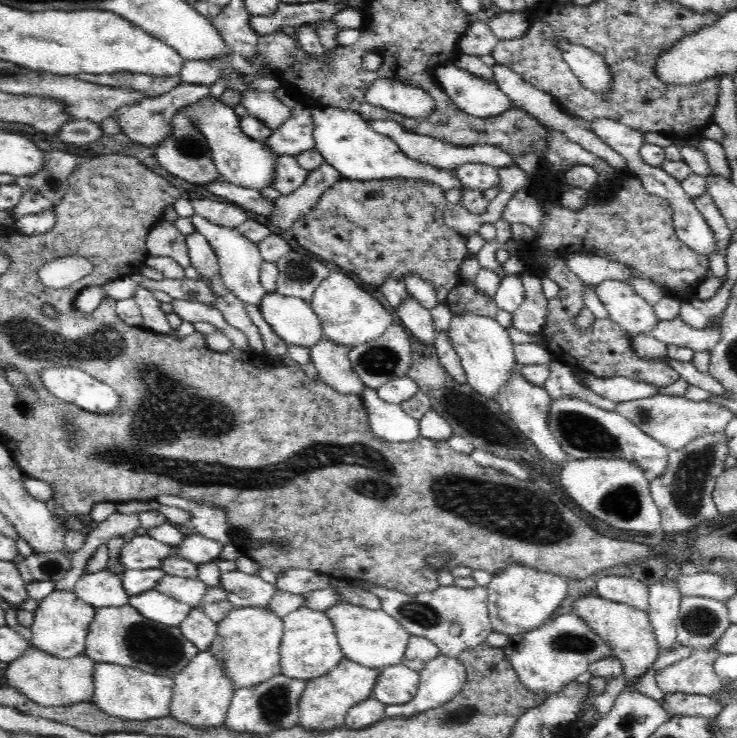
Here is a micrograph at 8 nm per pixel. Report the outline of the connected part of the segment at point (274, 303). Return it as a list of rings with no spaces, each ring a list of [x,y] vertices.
[[[277,292],[266,293],[259,306],[264,320],[287,344],[310,348],[324,339],[322,325],[310,304]]]

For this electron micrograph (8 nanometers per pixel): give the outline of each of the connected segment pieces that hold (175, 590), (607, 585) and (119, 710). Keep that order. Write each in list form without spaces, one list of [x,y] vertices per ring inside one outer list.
[[[164,574],[154,589],[176,599],[178,602],[184,602],[191,607],[200,607],[200,602],[206,596],[209,587],[197,578],[191,579]]]
[[[604,576],[597,582],[598,596],[626,604],[638,610],[647,610],[649,607],[649,586],[646,582],[627,576]]]
[[[99,662],[94,666],[94,686],[93,701],[98,709],[116,718],[146,721],[165,718],[171,714],[174,677],[150,674],[132,666]]]

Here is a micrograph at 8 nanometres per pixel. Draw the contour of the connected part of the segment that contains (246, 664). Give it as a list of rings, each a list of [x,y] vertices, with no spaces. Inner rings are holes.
[[[234,607],[217,624],[217,634],[208,651],[214,653],[224,673],[234,683],[234,690],[253,687],[281,673],[280,642],[283,636],[282,617],[270,607]]]

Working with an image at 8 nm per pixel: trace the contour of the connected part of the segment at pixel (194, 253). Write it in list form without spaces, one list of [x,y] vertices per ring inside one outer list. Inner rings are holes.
[[[198,231],[186,236],[186,245],[190,254],[191,266],[204,277],[217,276],[220,272],[220,262],[208,240]]]

